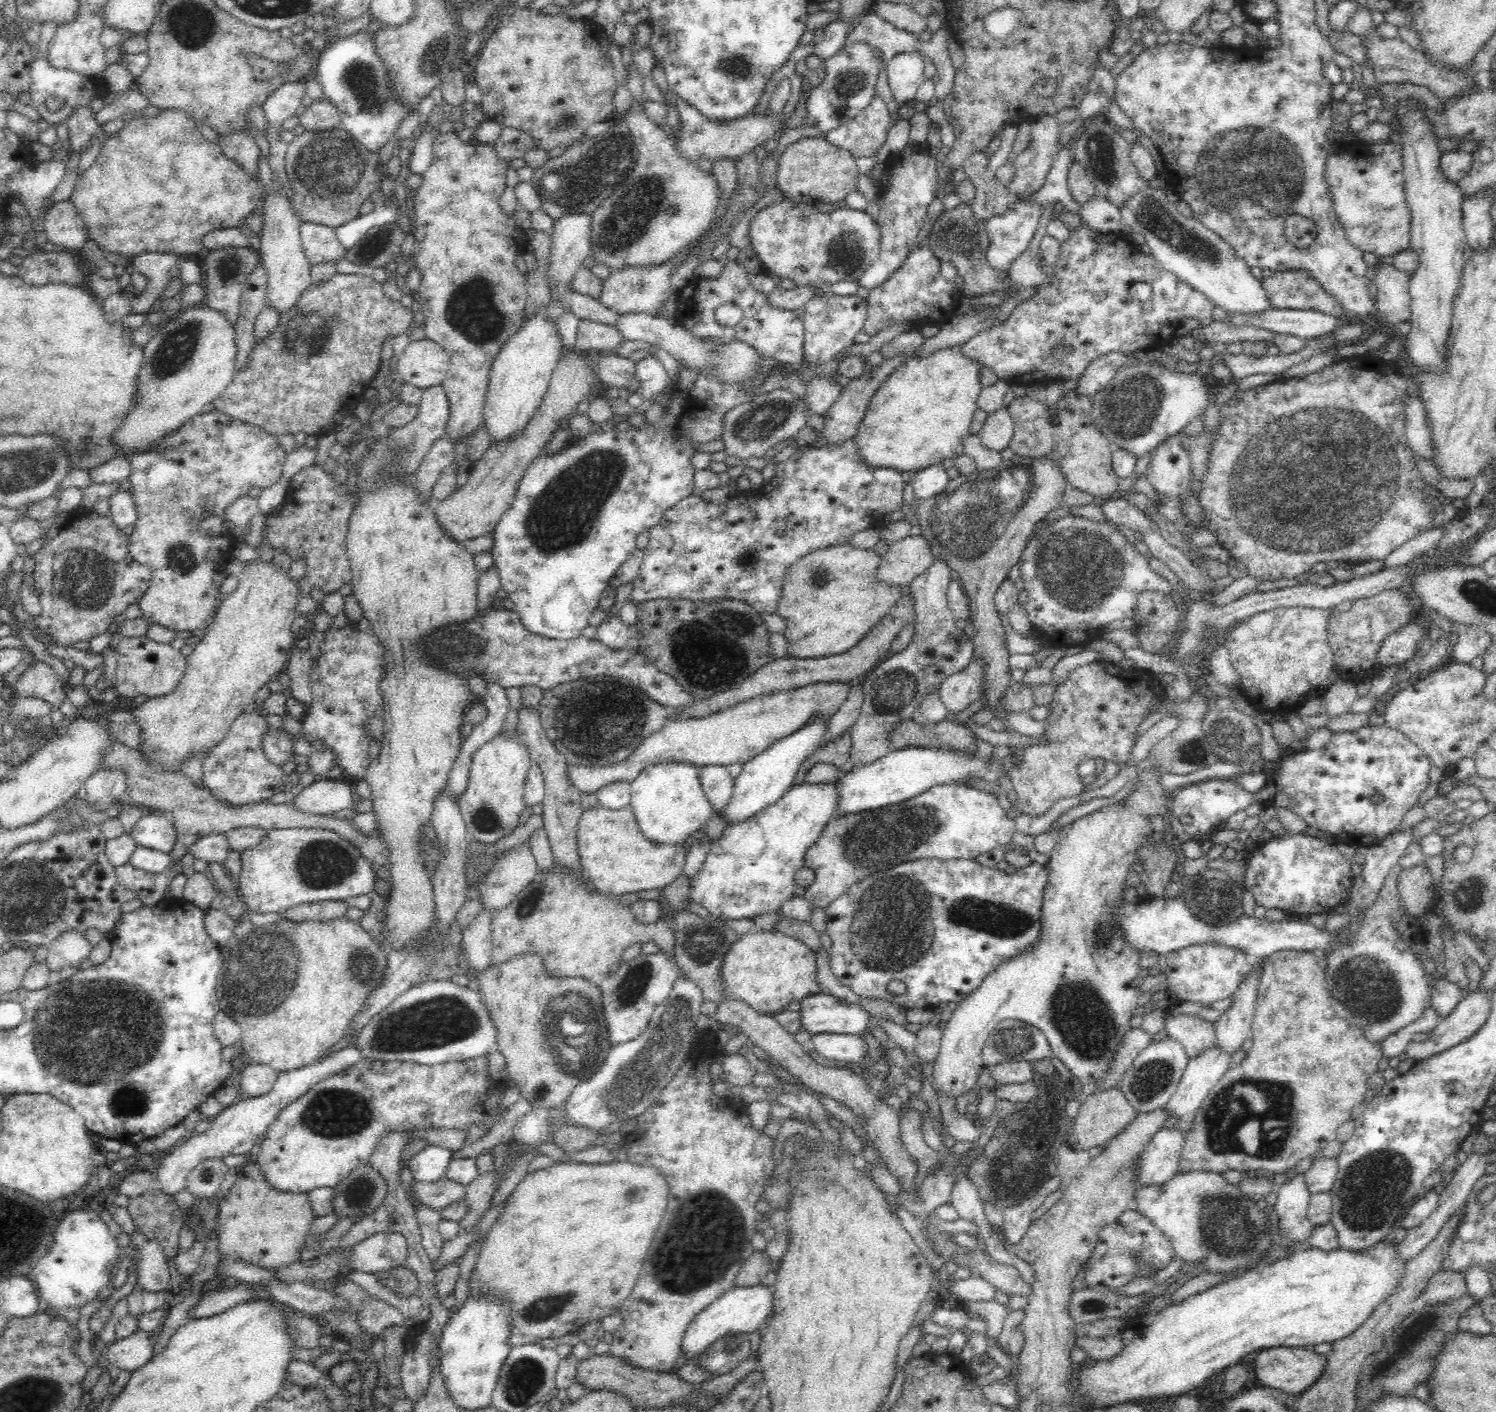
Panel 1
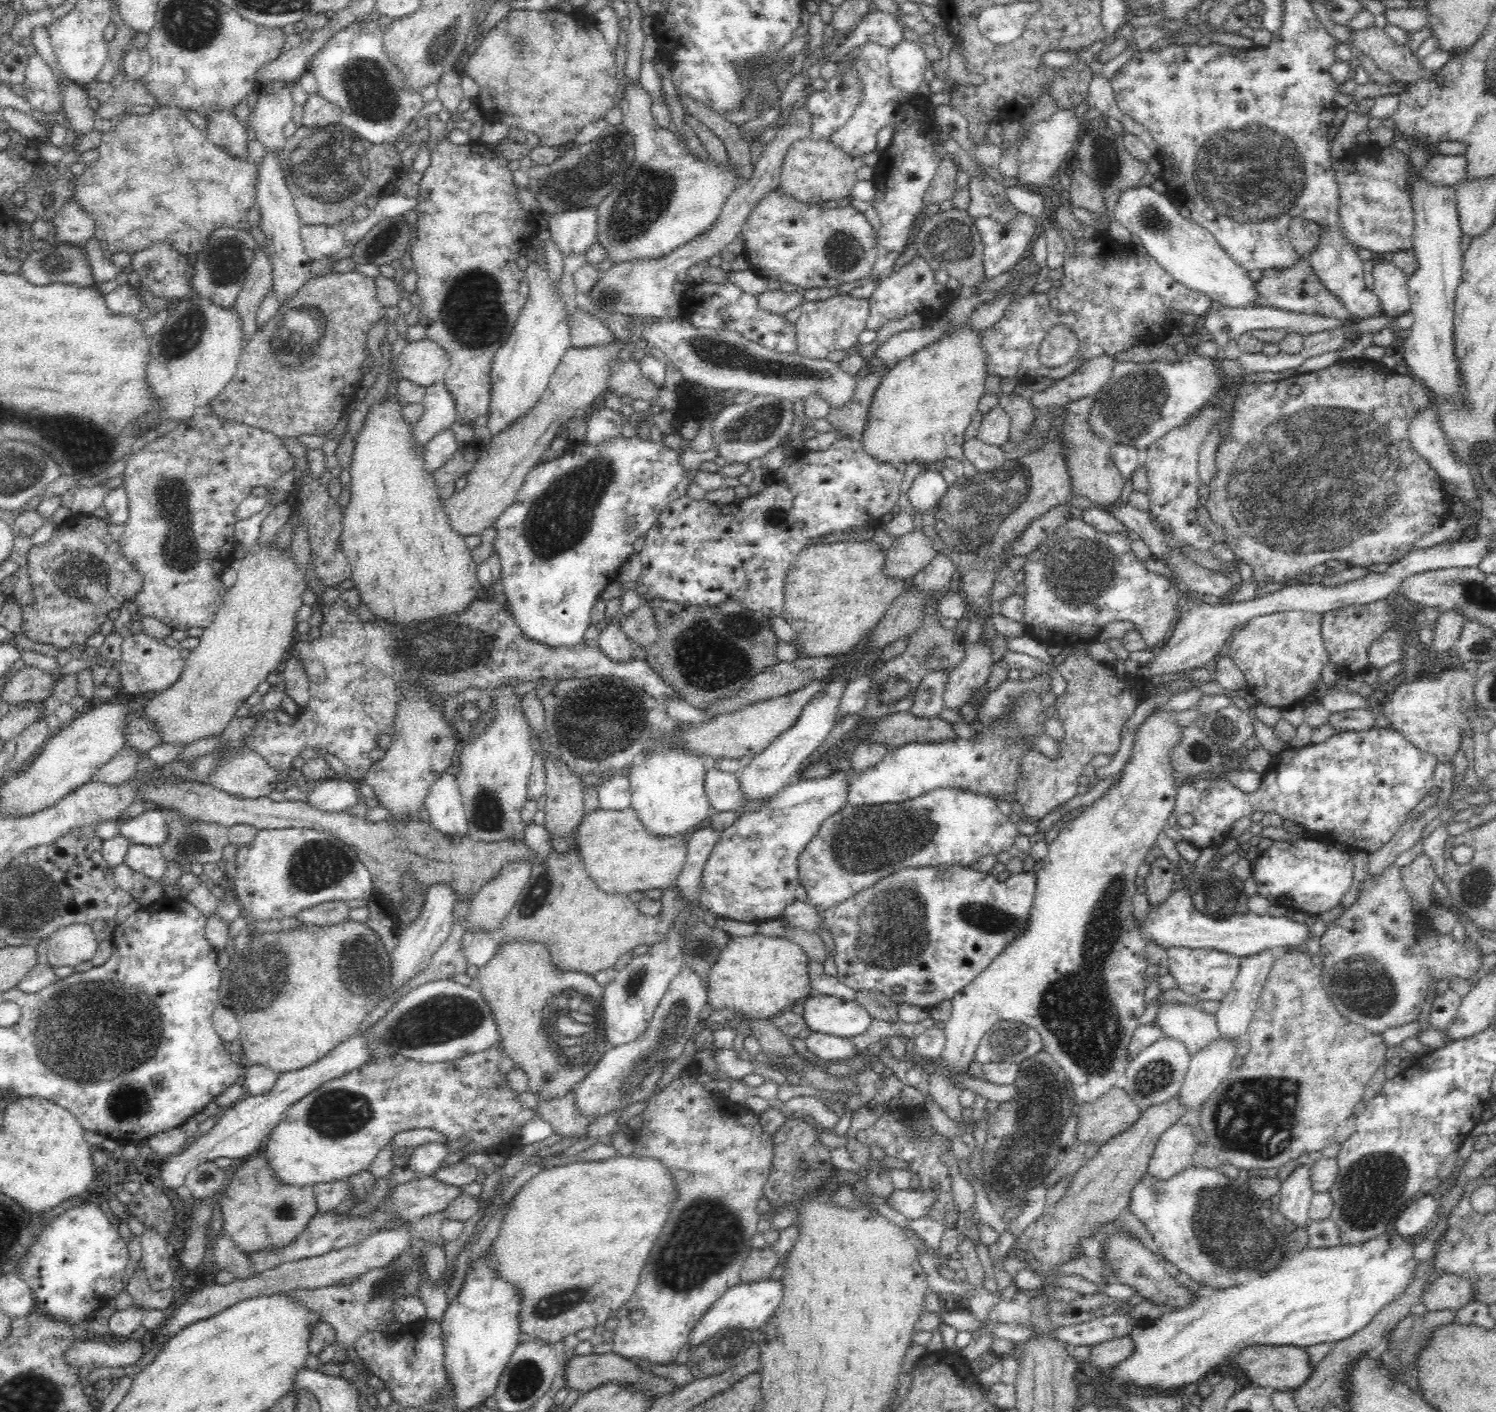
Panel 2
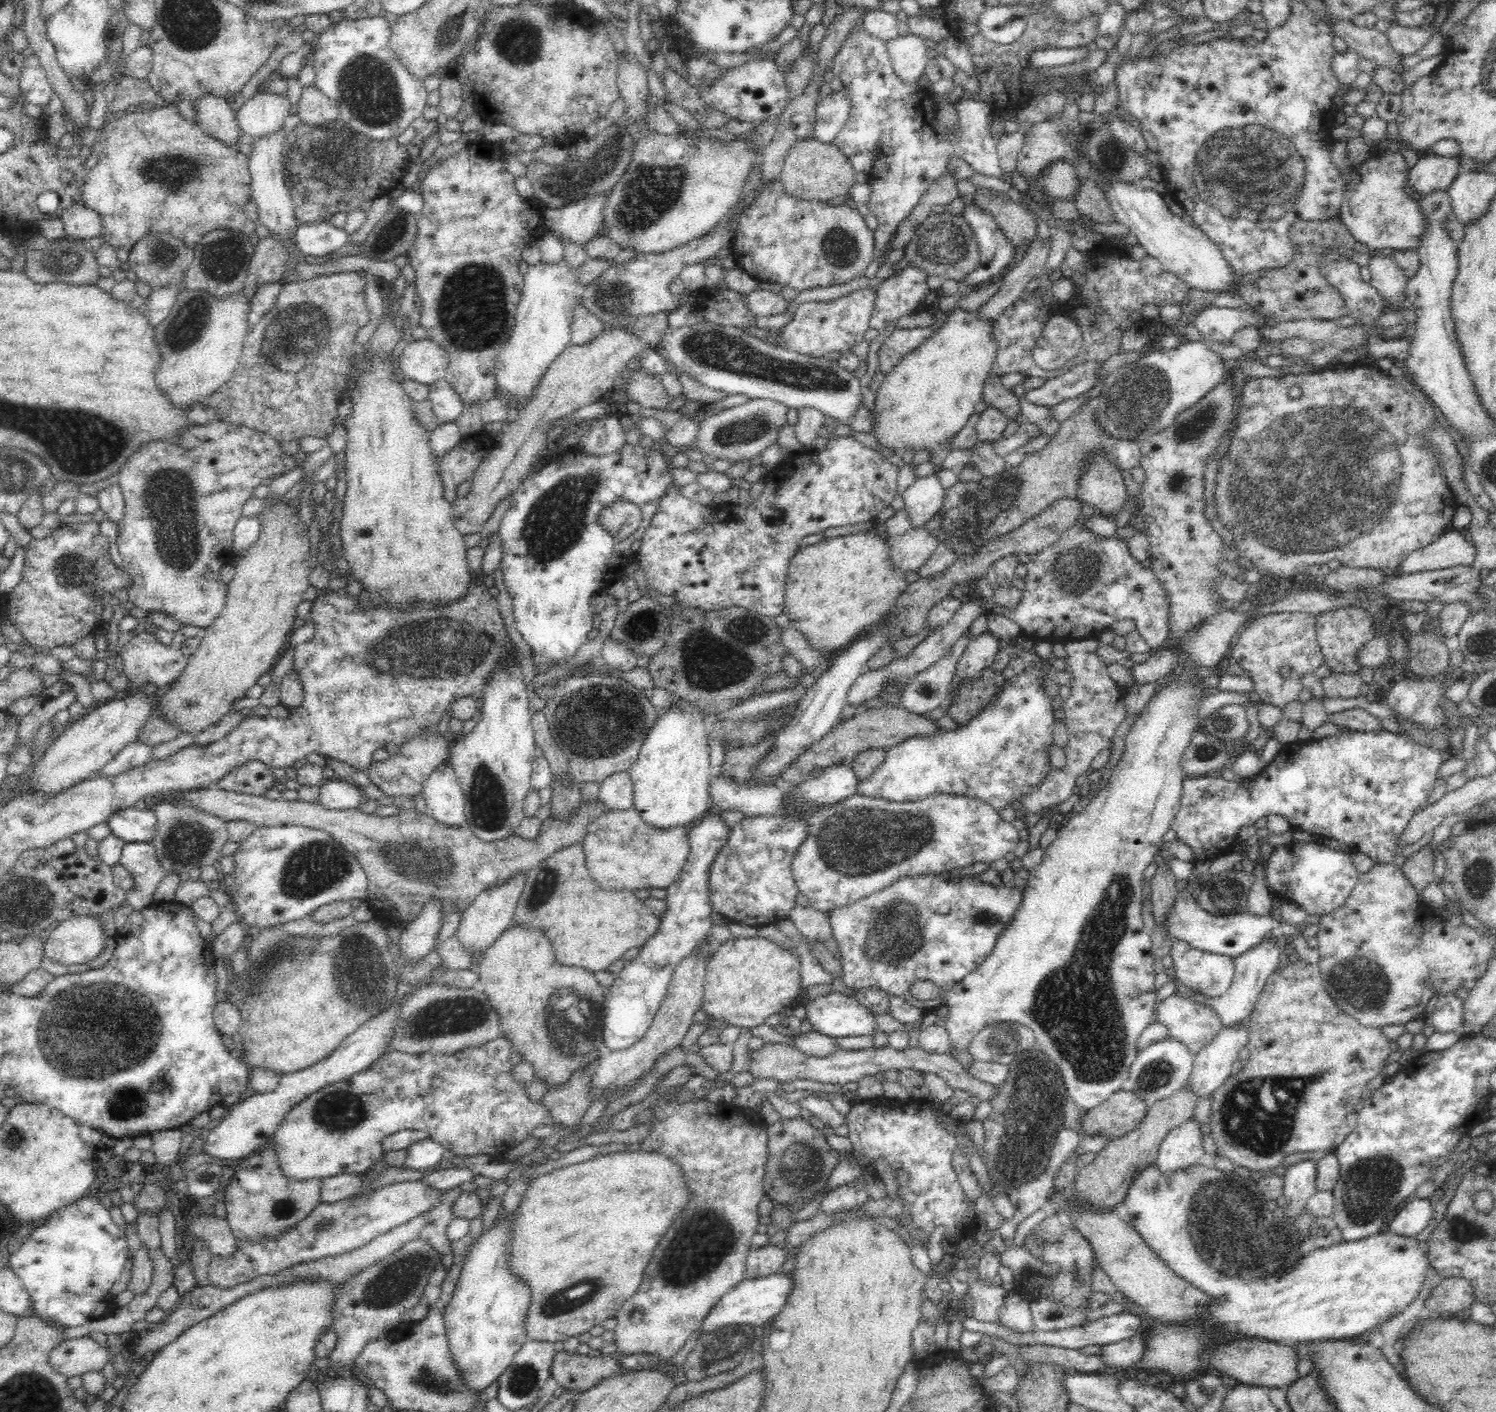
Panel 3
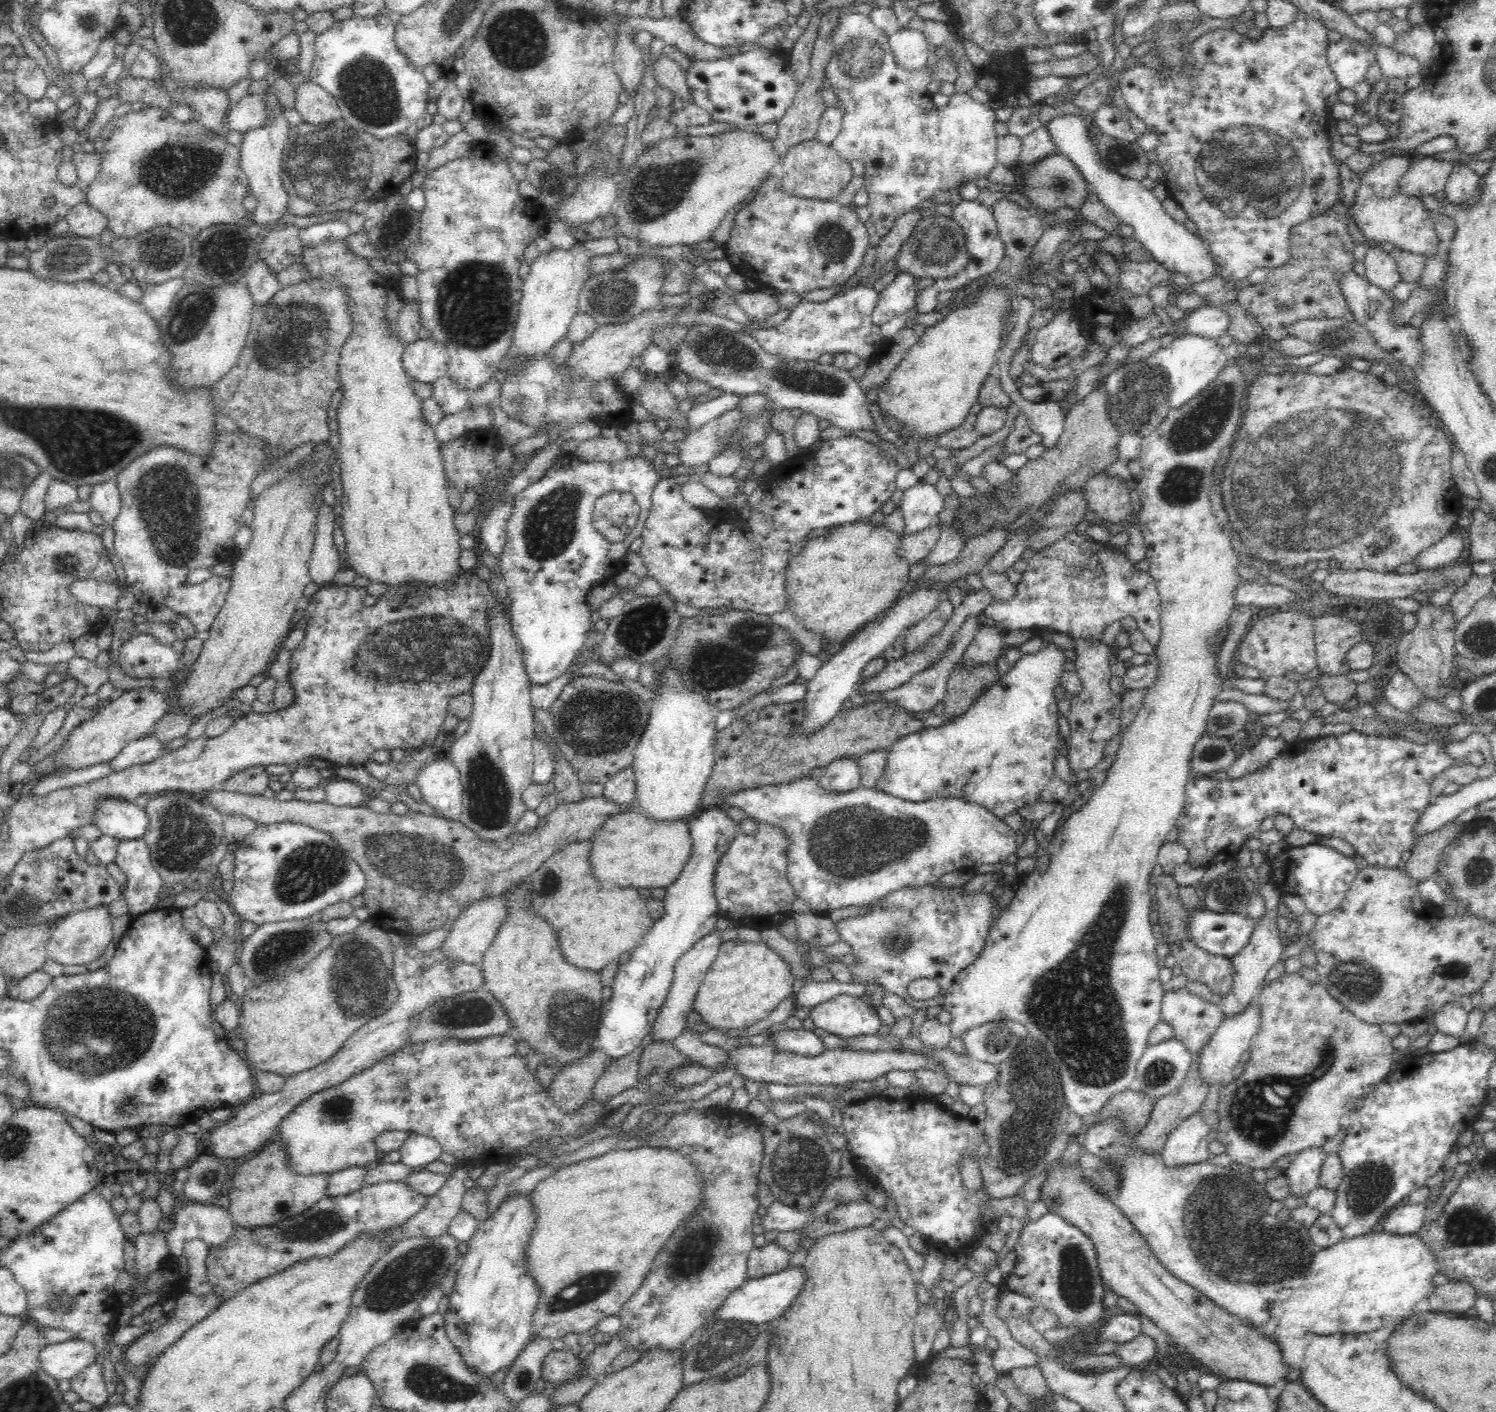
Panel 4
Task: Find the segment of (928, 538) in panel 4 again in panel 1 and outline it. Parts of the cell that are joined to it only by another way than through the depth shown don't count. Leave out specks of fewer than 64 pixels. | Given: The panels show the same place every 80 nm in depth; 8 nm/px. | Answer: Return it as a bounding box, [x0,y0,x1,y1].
[877,535,935,587]

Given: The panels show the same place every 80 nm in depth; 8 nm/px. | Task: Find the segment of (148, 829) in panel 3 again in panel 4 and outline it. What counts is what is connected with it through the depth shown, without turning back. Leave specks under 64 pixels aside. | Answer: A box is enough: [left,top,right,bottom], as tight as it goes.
[88,797,148,841]

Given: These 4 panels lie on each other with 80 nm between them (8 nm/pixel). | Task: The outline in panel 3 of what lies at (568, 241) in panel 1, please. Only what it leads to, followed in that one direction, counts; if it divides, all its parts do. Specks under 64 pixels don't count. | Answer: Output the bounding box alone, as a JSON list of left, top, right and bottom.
[543,190,610,245]

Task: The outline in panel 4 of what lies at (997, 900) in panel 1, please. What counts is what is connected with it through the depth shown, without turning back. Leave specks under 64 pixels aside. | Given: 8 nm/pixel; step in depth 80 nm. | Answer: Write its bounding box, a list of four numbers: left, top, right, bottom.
[835,883,999,1009]

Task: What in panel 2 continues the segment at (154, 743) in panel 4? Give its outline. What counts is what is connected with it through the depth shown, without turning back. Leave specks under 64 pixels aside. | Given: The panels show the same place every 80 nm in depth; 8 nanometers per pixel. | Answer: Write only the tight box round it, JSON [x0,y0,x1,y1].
[93,746,144,786]

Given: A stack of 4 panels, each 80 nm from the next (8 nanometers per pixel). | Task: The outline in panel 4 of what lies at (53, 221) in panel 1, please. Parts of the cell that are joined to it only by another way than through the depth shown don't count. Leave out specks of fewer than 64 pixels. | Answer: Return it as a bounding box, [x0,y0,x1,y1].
[65,201,108,237]

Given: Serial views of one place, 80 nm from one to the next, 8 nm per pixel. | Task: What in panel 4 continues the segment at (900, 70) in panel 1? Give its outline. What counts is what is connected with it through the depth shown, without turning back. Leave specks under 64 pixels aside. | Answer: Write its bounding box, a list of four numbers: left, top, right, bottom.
[889,25,932,70]

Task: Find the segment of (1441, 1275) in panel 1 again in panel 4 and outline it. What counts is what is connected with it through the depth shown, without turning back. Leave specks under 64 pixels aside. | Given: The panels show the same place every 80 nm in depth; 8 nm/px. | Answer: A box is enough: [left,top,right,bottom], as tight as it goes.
[1429,1281,1477,1314]

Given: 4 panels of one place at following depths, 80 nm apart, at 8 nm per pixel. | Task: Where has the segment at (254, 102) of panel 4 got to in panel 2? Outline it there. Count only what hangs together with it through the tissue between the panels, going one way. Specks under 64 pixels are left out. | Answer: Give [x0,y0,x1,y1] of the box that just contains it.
[246,84,294,153]

